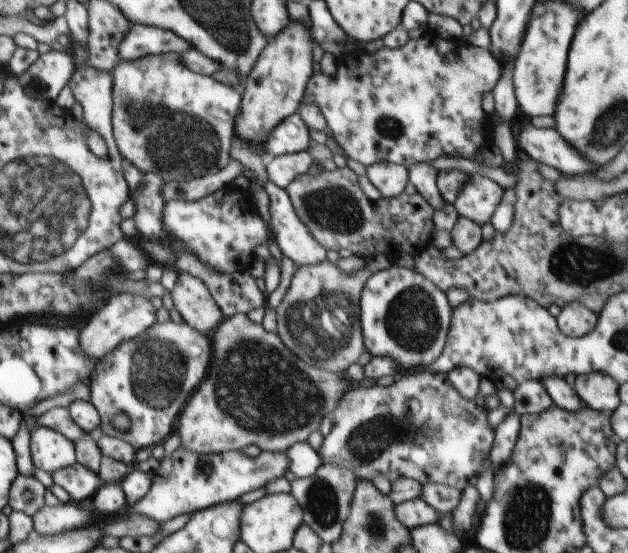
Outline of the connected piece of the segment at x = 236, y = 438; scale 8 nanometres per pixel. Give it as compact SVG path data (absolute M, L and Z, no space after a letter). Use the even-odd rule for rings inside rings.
M245 313L227 317L211 336L213 366L207 376L186 402L177 418L180 446L197 454L221 454L225 451L243 450L255 444L262 451L278 453L295 443L302 443L319 431L324 418L332 418L341 398L350 389L343 373L334 373L306 363L291 352L281 337L269 334L261 324L251 322Z

